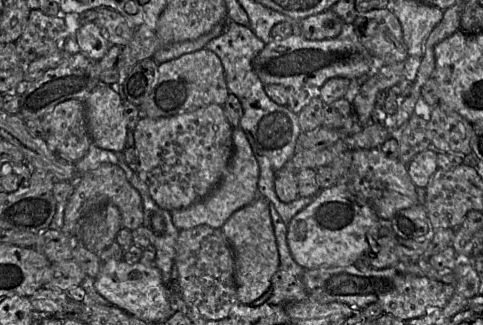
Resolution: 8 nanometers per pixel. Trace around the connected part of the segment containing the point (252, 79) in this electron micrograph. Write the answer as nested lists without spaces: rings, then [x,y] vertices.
[[[229,19],[224,21],[223,33],[209,41],[205,48],[213,51],[221,60],[225,72],[225,80],[230,93],[238,97],[243,108],[240,127],[252,148],[259,165],[258,195],[268,199],[275,207],[282,221],[288,225],[290,220],[314,197],[298,197],[292,202],[279,200],[274,190],[276,173],[285,166],[297,150],[297,140],[301,134],[298,115],[287,106],[272,101],[264,90],[263,83],[253,68],[253,60],[264,49],[266,43],[259,39],[253,31]]]

